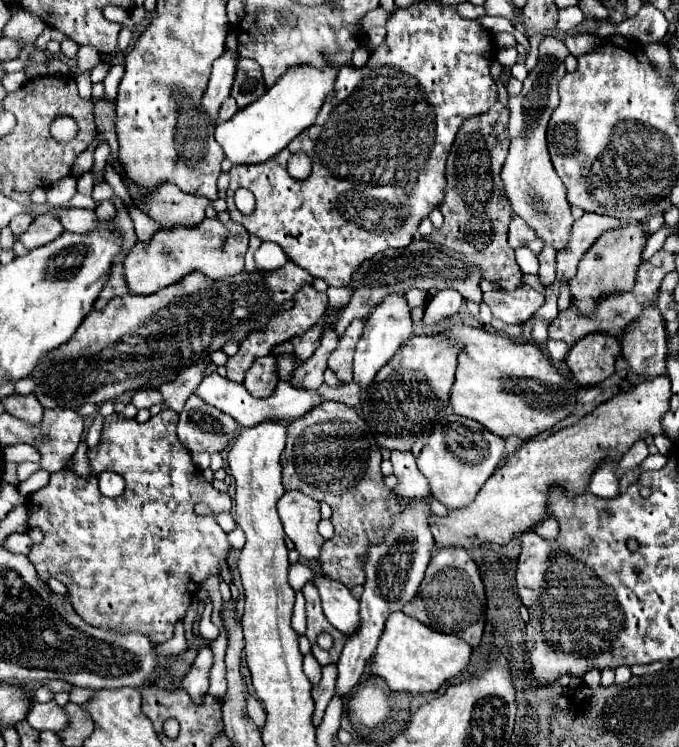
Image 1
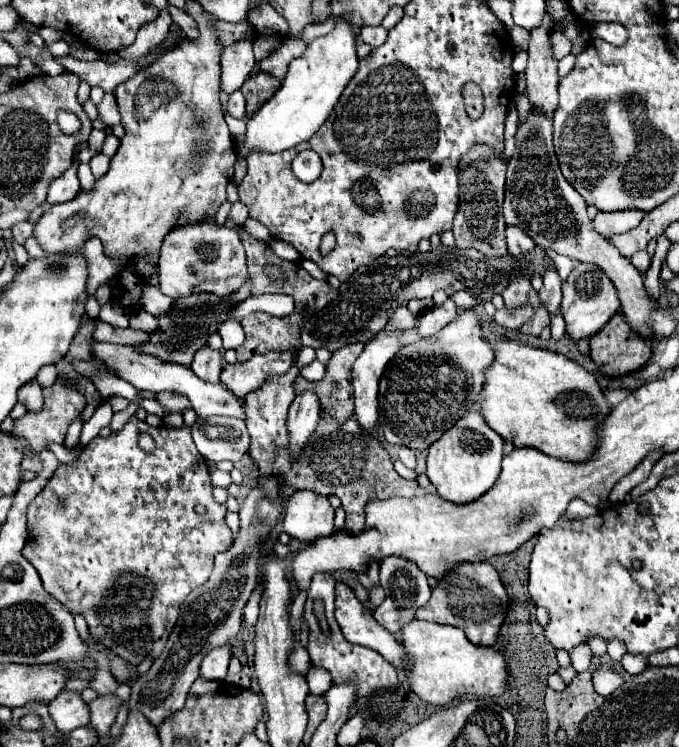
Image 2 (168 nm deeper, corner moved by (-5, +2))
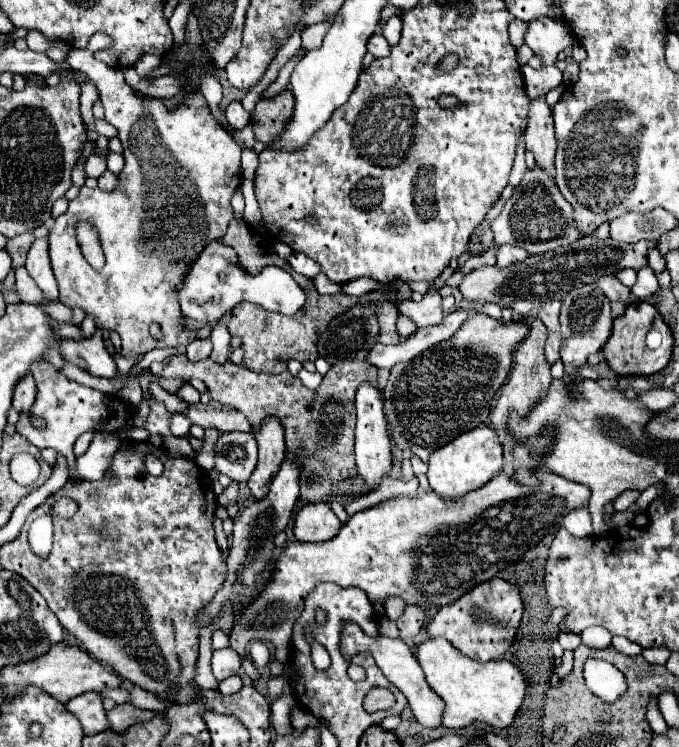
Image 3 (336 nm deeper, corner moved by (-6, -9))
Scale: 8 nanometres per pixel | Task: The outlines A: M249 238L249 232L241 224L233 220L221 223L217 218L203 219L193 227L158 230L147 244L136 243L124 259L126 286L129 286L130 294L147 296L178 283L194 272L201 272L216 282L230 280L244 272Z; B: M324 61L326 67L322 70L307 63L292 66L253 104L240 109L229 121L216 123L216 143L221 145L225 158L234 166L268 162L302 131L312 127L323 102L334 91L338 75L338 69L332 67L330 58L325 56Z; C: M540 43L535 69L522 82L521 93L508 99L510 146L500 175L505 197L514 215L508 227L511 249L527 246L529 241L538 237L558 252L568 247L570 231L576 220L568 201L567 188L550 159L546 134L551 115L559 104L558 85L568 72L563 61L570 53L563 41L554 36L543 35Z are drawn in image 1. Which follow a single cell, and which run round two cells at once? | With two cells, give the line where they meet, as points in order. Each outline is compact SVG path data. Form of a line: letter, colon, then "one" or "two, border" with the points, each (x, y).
A: one
B: one
C: two, border (514, 216), (522, 218), (536, 236)

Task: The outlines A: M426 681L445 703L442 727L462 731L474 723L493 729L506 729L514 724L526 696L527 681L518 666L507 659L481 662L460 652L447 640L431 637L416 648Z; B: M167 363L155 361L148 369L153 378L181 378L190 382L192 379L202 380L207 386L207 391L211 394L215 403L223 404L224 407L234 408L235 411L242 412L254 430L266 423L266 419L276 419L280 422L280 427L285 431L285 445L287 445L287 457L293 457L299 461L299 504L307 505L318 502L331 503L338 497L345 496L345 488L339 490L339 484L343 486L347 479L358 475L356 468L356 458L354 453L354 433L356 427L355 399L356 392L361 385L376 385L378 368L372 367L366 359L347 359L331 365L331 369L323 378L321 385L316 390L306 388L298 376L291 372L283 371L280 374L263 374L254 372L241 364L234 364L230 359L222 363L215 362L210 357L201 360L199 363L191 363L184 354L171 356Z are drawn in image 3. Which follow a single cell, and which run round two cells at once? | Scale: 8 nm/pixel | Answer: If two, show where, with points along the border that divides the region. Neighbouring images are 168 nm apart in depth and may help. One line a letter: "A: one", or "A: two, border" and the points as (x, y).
A: one
B: one

